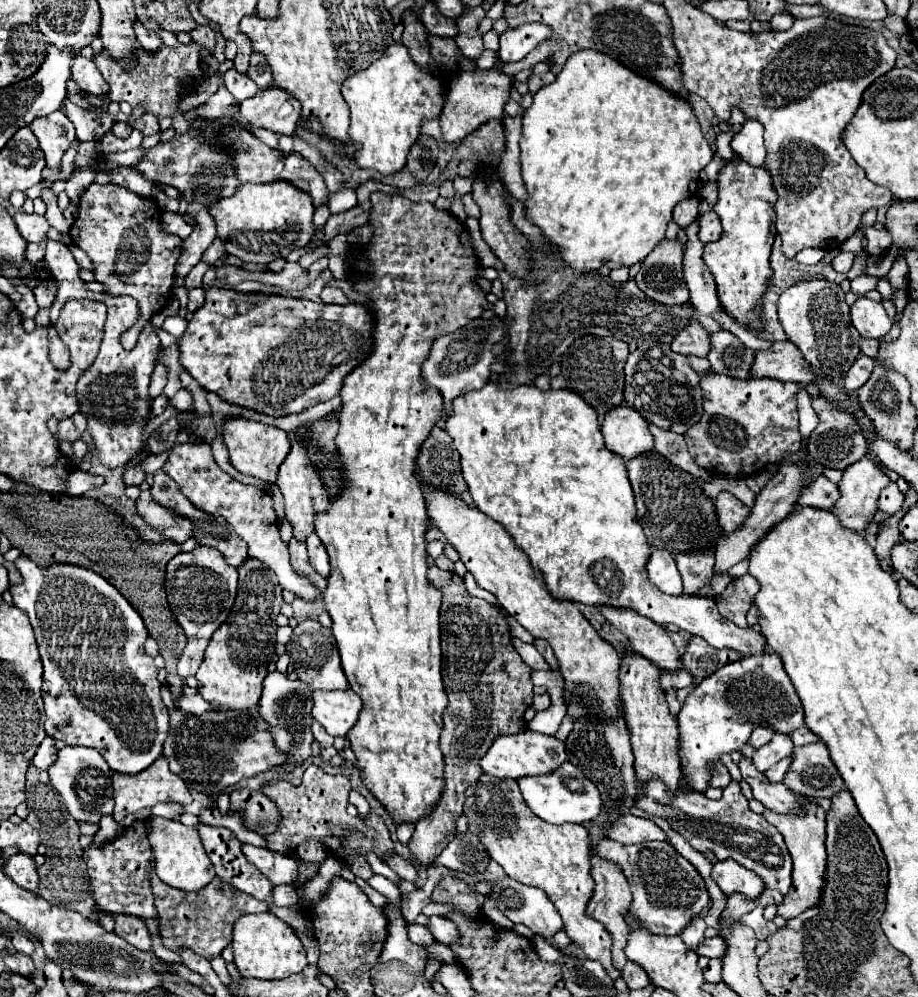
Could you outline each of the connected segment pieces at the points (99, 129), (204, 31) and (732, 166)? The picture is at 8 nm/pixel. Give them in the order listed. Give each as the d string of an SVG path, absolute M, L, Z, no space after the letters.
M65 99L65 103L63 103L63 111L69 117L69 121L75 125L79 141L97 141L113 127L115 121L125 119L123 113L119 113L117 117L109 117L107 113L95 113L95 111L81 109L75 103L71 103L69 99Z
M195 27L195 31L189 33L197 43L201 43L203 47L207 47L209 51L213 51L215 47L215 33L211 27Z
M739 155L721 167L717 189L719 201L715 203L713 211L721 219L723 233L719 241L703 245L703 261L717 283L719 303L723 303L723 309L739 323L749 323L751 327L759 329L761 323L757 321L757 311L761 309L759 303L761 295L767 289L767 279L773 273L769 267L769 255L775 239L773 205L777 201L777 195L771 187L769 171L763 165L749 165Z

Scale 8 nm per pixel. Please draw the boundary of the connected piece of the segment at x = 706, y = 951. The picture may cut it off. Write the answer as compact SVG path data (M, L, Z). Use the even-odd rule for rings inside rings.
M721 937L705 939L705 943L701 943L701 947L697 949L697 955L705 957L723 957L725 953L727 953L727 941L723 941Z

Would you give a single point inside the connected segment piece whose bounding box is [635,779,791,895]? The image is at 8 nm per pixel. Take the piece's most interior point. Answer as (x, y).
(728, 828)

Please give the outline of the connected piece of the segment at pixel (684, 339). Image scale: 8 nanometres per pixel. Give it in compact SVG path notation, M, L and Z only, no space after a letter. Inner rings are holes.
M687 301L681 305L689 313L687 327L671 341L671 349L681 355L705 357L711 351L711 333L695 319L695 307Z

